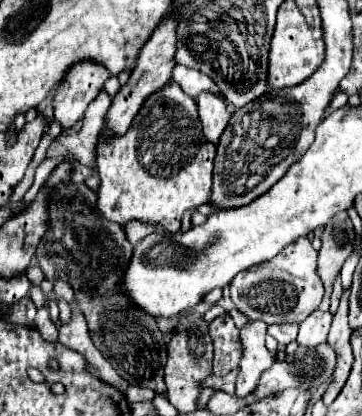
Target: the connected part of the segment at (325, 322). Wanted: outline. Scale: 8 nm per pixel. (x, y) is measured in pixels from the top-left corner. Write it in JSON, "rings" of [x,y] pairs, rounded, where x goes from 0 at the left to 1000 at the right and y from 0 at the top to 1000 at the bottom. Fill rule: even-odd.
{"rings":[[[873,743],[862,757],[851,757],[845,772],[829,776],[829,800],[823,800],[823,829],[834,834],[878,834],[901,825],[906,815],[906,791],[917,776],[917,752],[895,752]]]}

